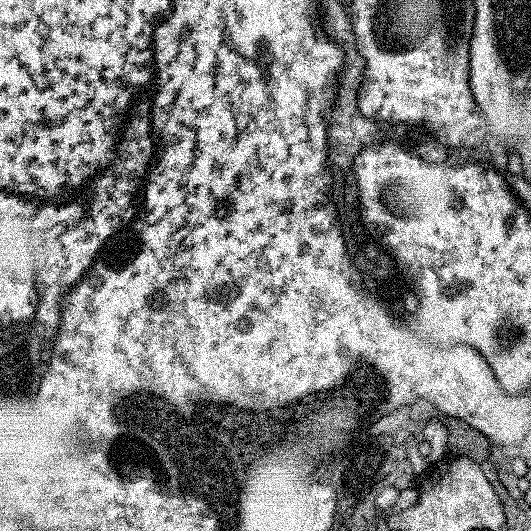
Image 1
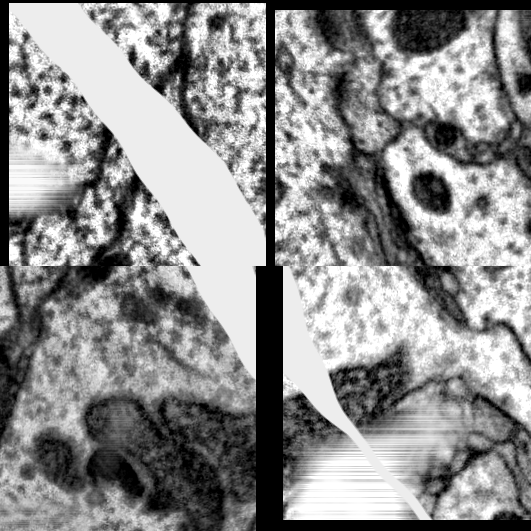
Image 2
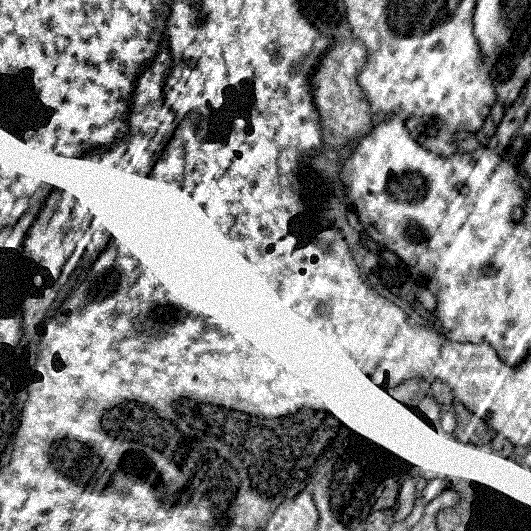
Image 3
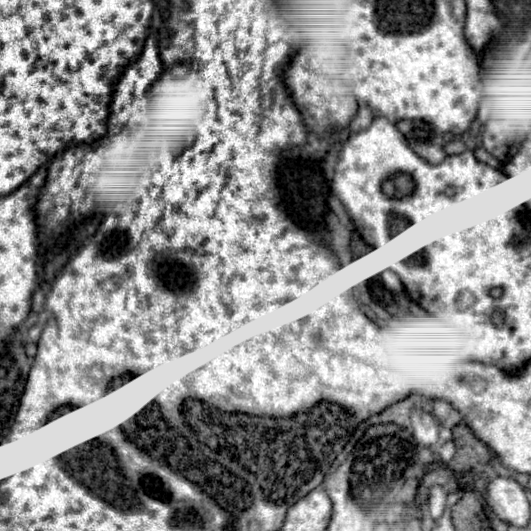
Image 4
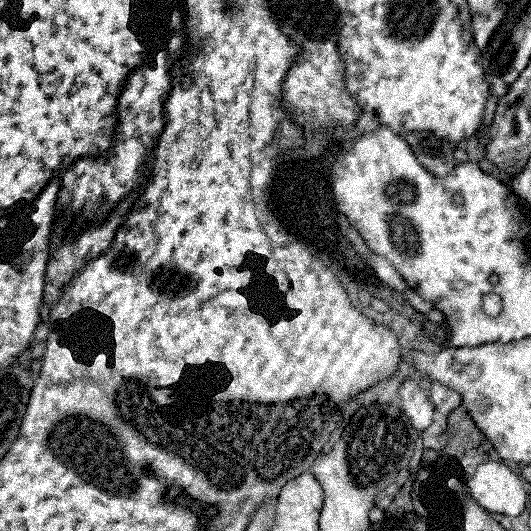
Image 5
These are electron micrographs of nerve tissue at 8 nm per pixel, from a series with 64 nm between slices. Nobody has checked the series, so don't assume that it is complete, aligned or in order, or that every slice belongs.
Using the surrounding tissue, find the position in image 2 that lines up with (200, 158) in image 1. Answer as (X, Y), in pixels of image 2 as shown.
(237, 140)

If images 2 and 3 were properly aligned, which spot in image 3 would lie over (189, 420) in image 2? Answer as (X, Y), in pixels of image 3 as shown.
(208, 417)

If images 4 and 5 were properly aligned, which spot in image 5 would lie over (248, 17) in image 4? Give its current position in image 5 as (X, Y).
(254, 29)

